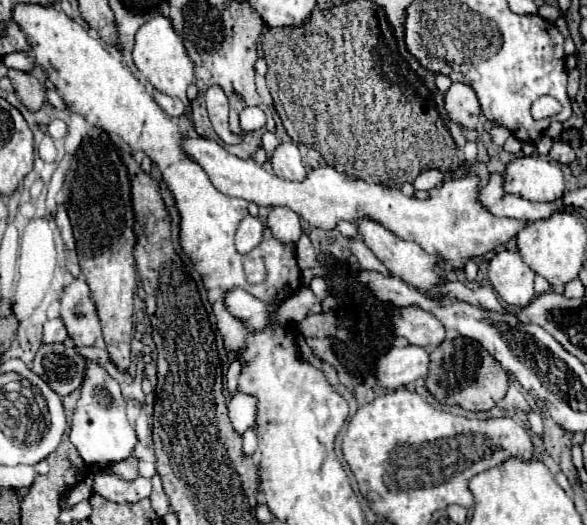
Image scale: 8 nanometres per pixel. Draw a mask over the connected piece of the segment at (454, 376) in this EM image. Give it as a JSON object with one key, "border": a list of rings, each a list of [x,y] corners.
{"border":[[[457,337],[453,341],[445,339],[439,347],[431,349],[425,387],[441,405],[459,405],[467,411],[489,411],[505,397],[509,375],[477,341]]]}

